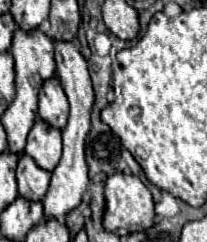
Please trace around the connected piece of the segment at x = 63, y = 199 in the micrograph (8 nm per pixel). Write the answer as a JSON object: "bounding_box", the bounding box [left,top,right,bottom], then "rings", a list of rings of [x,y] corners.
{"bounding_box":[42,41,94,219],"rings":[[[74,41],[54,43],[54,49],[56,49],[56,71],[58,71],[58,77],[64,85],[68,103],[70,103],[70,115],[68,115],[68,123],[62,131],[64,153],[62,153],[60,163],[52,171],[50,187],[48,187],[46,197],[42,199],[42,205],[44,205],[46,219],[64,219],[64,215],[68,211],[72,211],[74,207],[80,205],[82,195],[86,193],[86,187],[88,187],[88,167],[86,167],[86,159],[84,159],[84,145],[86,145],[86,137],[90,131],[90,109],[94,103],[94,91],[90,85],[86,59],[82,57],[82,53],[74,45]]]}

